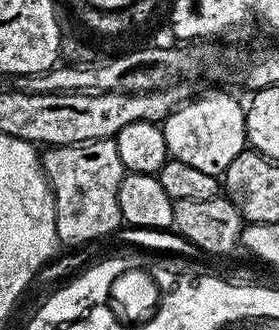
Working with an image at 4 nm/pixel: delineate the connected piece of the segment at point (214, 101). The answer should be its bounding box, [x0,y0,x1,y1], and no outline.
[163,92,246,177]

